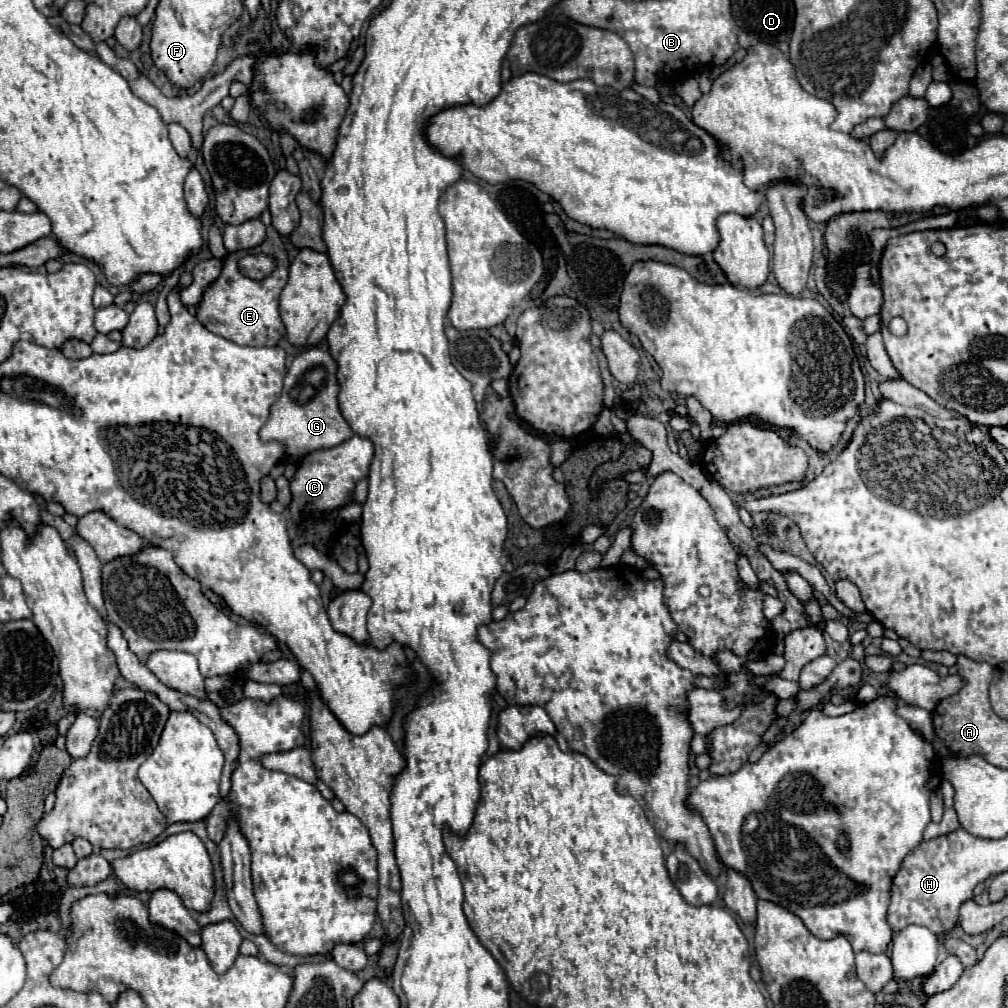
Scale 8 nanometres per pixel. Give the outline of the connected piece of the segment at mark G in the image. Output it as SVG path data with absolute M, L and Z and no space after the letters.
M310 348L294 358L290 370L284 378L284 390L280 398L270 408L270 418L260 430L260 438L264 442L278 440L286 444L286 454L298 458L312 450L332 448L348 440L354 432L348 422L342 418L338 408L338 382L336 382L338 364L334 358L322 348Z

